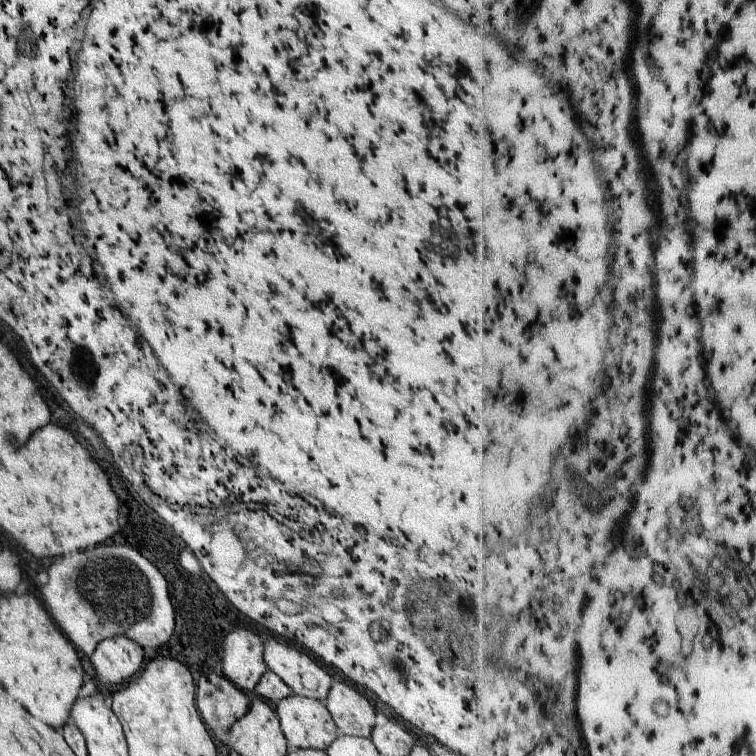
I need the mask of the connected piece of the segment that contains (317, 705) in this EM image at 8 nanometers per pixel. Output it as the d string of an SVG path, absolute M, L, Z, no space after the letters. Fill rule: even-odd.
M298 695L274 705L287 745L297 749L326 750L340 734L325 703Z

